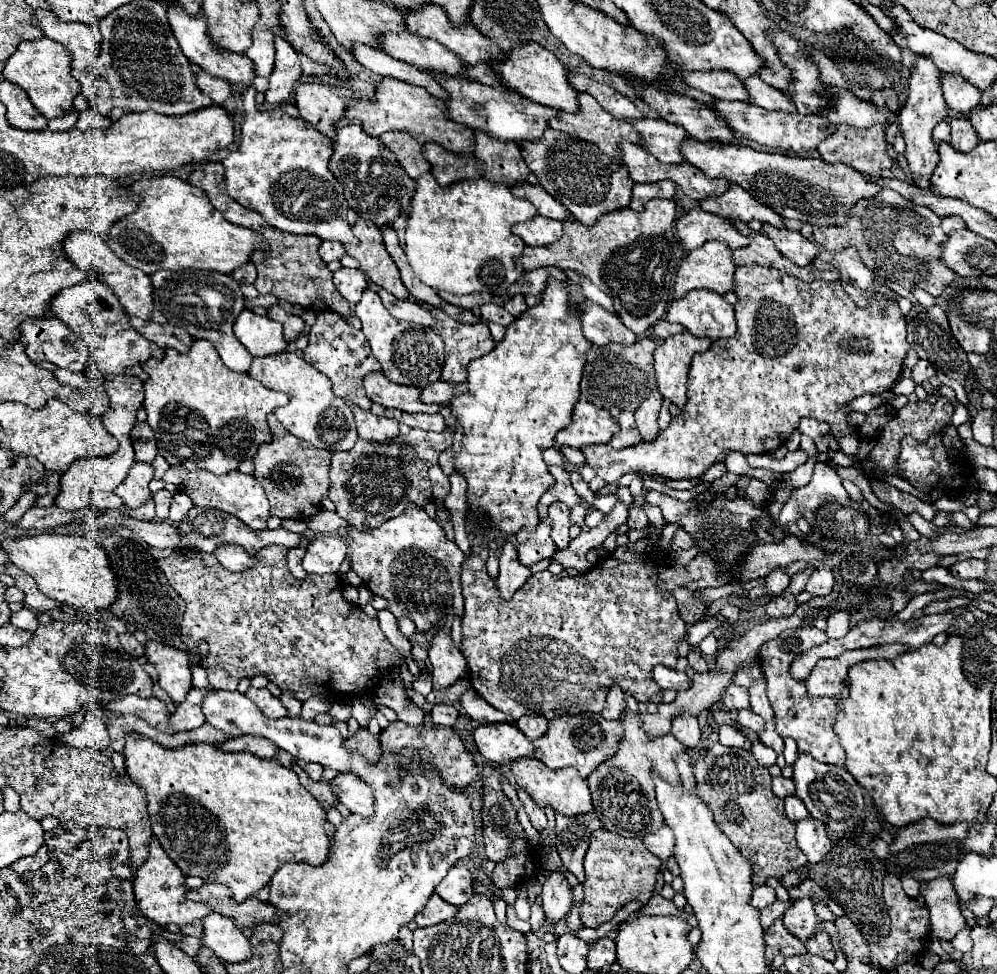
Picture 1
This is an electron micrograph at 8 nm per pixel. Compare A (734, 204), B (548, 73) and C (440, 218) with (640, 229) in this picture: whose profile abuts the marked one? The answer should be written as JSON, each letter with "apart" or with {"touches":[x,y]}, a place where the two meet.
{"A":"apart","B":"apart","C":{"touches":[521,261]}}

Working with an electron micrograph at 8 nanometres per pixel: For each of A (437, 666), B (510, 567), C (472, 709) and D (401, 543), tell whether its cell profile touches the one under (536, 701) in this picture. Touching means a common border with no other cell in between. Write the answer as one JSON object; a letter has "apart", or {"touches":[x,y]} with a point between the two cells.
{"A":{"touches":[465,659]},"B":{"touches":[513,594]},"C":{"touches":[492,705]},"D":{"touches":[461,586]}}

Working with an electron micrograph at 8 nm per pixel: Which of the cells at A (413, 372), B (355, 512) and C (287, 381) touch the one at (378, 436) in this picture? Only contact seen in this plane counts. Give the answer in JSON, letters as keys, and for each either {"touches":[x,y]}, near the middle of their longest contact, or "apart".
{"A":"apart","B":{"touches":[377,442]},"C":{"touches":[354,419]}}

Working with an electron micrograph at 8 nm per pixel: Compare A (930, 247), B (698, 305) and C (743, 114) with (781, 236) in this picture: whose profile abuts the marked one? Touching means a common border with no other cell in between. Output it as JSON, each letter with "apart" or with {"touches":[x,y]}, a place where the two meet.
{"A":{"touches":[817,244]},"B":"apart","C":"apart"}

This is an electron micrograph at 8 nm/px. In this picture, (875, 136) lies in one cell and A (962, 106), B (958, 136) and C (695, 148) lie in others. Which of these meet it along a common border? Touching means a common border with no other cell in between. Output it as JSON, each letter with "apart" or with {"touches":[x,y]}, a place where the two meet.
{"A":"apart","B":"apart","C":{"touches":[845,164]}}

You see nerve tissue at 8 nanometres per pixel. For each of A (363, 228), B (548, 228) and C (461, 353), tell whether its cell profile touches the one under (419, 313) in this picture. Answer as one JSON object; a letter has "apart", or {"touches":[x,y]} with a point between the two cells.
{"A":{"touches":[393,294]},"B":"apart","C":{"touches":[433,317]}}

